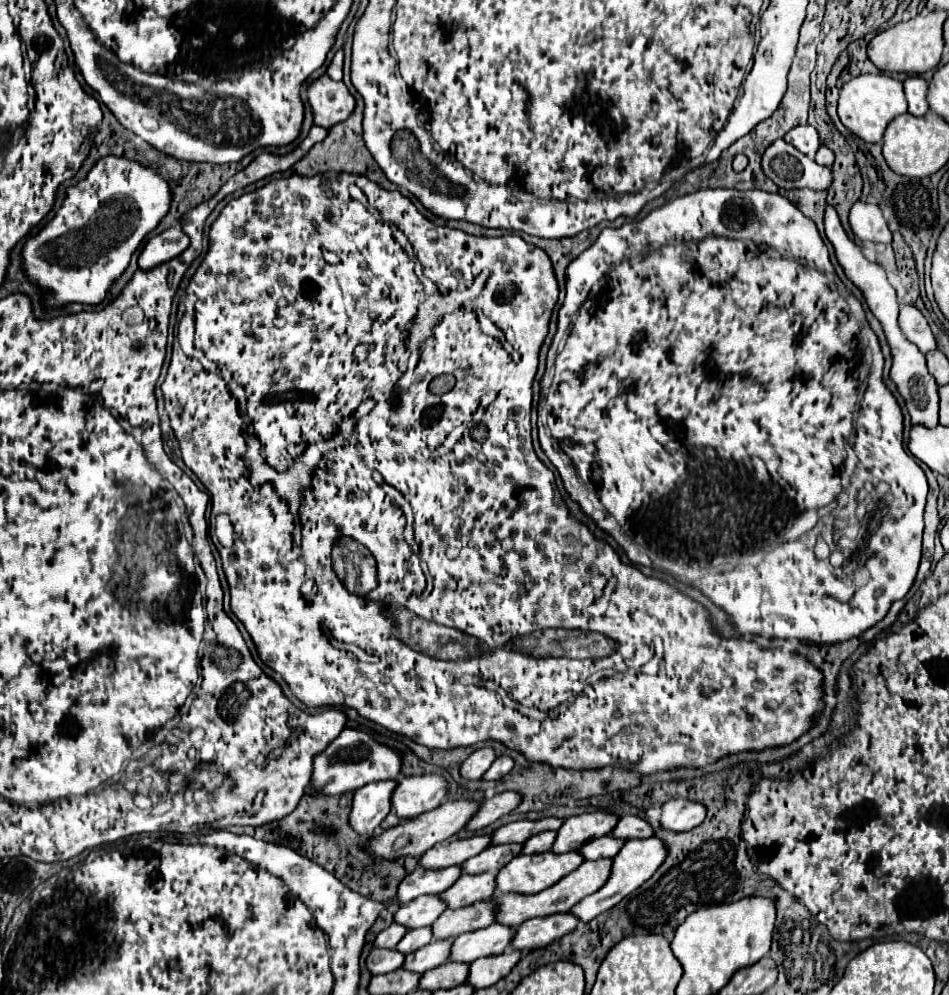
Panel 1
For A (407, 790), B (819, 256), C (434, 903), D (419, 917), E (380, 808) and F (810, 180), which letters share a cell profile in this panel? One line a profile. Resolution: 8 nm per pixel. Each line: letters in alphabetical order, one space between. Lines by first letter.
A
B
C D
E
F

